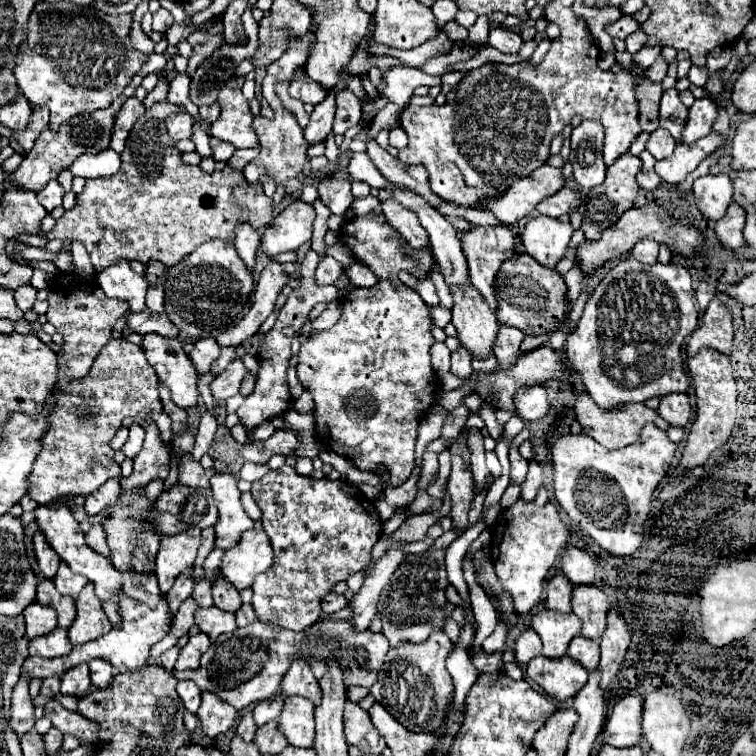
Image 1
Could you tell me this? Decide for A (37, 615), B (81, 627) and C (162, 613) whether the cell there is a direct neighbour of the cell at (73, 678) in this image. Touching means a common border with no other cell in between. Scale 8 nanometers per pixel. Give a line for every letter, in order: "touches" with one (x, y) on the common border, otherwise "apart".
A: apart
B: apart
C: touches (73, 667)

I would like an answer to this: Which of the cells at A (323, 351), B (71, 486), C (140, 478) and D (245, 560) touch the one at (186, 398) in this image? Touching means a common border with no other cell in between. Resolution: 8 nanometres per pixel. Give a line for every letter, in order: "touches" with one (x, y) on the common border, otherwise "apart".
A: apart
B: touches (150, 364)
C: apart
D: apart

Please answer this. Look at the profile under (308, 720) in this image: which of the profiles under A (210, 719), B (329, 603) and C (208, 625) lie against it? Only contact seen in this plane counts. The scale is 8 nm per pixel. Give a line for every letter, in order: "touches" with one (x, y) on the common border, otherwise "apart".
A: apart
B: apart
C: apart

